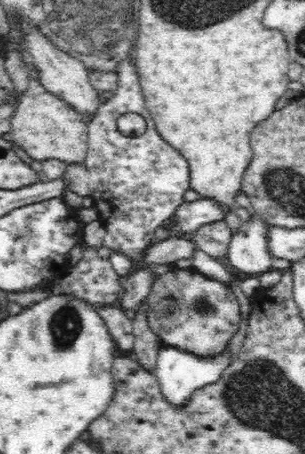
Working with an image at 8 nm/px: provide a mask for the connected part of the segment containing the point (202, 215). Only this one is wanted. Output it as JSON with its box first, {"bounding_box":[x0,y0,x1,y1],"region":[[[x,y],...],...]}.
{"bounding_box":[153,198,233,241],"region":[[[200,198],[177,207],[169,219],[159,226],[153,238],[156,241],[179,238],[179,235],[193,235],[202,225],[223,220],[224,215],[233,209],[222,209],[214,201]]]}

